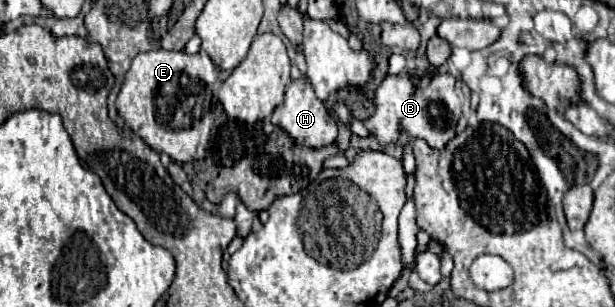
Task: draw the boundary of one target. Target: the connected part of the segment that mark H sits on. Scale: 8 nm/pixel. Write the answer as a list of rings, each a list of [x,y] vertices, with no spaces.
[[[298,78],[292,80],[292,84],[286,90],[286,100],[284,104],[280,104],[274,114],[272,114],[272,124],[278,124],[280,128],[284,128],[298,144],[302,146],[310,146],[310,148],[322,148],[322,146],[330,146],[334,144],[336,136],[338,136],[338,124],[336,120],[330,116],[330,112],[326,110],[326,106],[314,96],[314,88],[308,80]]]

